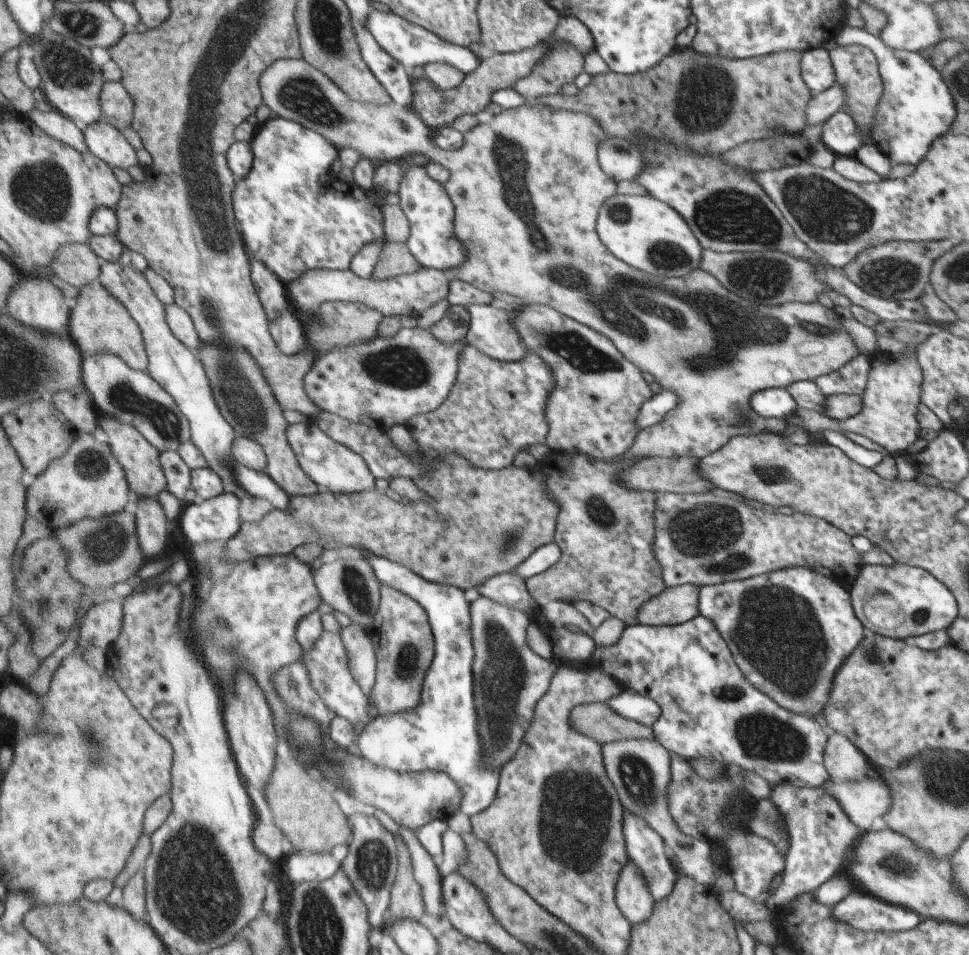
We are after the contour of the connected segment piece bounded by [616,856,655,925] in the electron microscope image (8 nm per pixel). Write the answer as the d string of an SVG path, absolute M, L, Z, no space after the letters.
M626 856L627 862L625 862L625 876L621 876L621 888L617 888L617 908L621 908L621 912L625 912L625 916L629 916L629 922L631 925L636 925L637 923L647 922L649 918L651 918L651 914L654 908L654 900L652 896L649 894L649 889L645 884L644 878L642 874L638 871L638 868L631 861L628 860L628 856Z

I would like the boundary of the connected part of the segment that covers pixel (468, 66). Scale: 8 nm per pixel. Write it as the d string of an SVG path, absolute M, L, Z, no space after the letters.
M370 4L370 11L364 20L364 25L377 39L383 50L386 50L397 62L400 62L408 74L413 66L424 66L425 63L447 63L464 74L472 73L482 61L468 47L442 41L432 32L407 21L406 18L391 12L391 10L381 12Z

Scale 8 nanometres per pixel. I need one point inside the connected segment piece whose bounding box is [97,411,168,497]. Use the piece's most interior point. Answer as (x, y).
(140, 458)

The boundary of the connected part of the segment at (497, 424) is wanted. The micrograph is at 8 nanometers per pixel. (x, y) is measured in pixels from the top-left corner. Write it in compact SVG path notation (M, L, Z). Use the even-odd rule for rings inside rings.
M464 342L459 354L458 372L452 390L439 407L409 420L407 428L420 446L420 452L429 454L439 449L463 457L471 466L479 469L504 469L512 464L517 451L531 444L545 444L548 421L544 408L548 396L552 395L554 379L550 366L537 355L527 353L520 361L502 363L485 356L484 353Z

